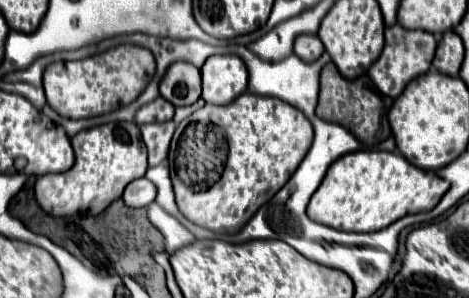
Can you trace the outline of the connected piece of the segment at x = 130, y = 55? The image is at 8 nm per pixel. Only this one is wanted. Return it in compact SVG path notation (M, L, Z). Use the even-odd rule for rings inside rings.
M117 46L103 54L75 60L75 62L55 62L47 66L43 74L45 96L49 94L49 106L63 118L79 120L93 118L113 112L121 106L131 104L151 82L155 74L155 58L147 48L141 46ZM151 74L151 76L149 76Z

